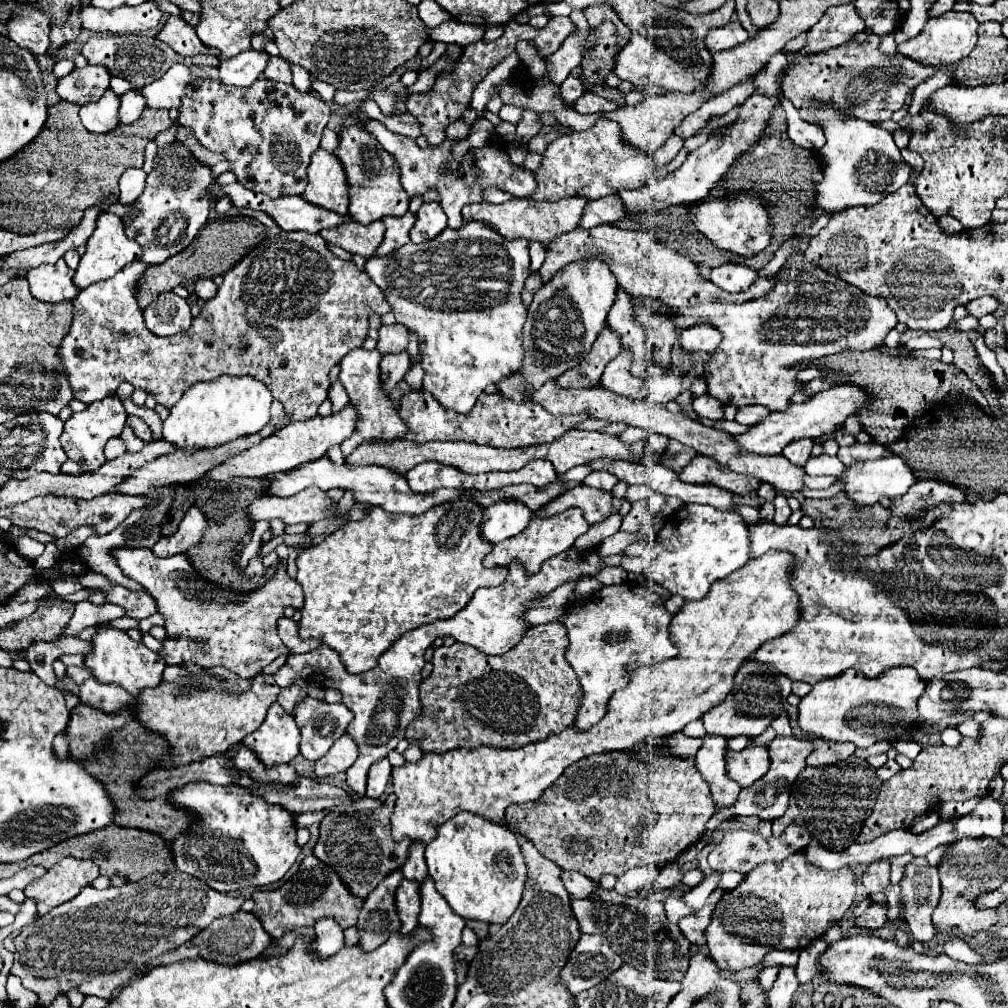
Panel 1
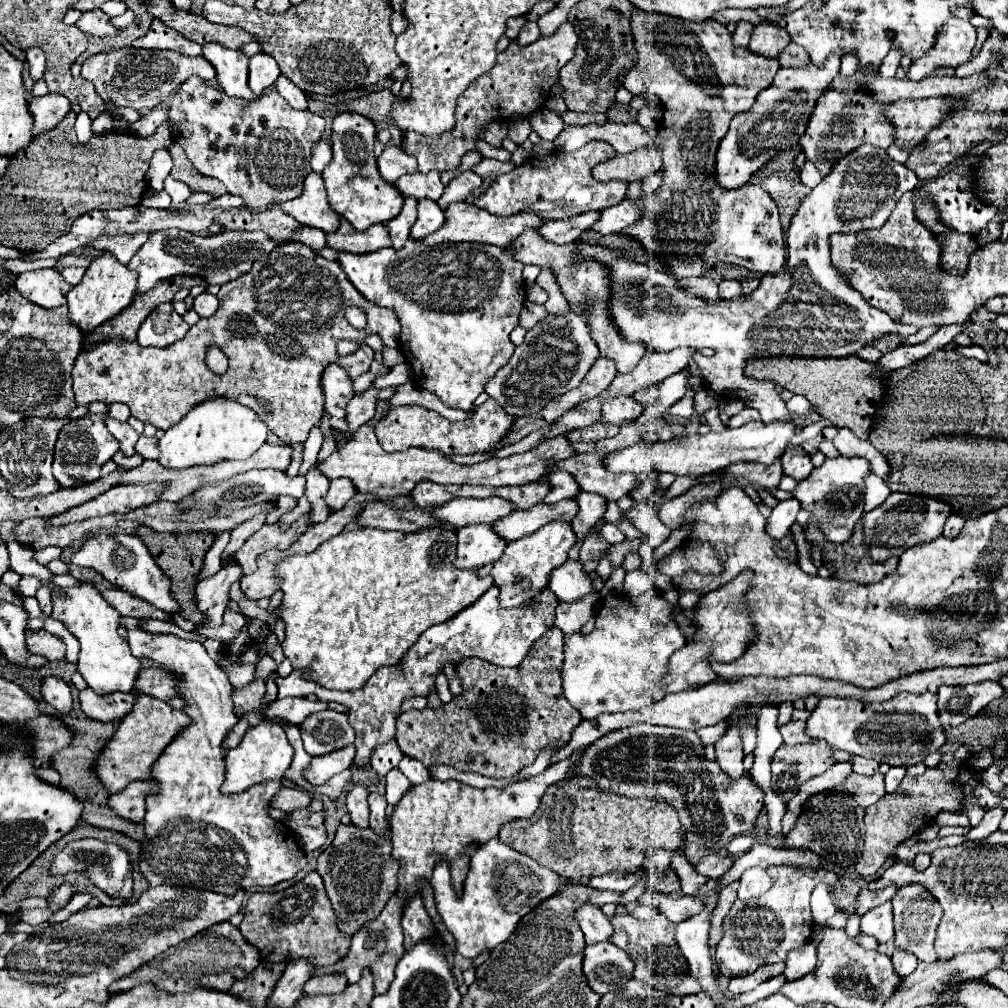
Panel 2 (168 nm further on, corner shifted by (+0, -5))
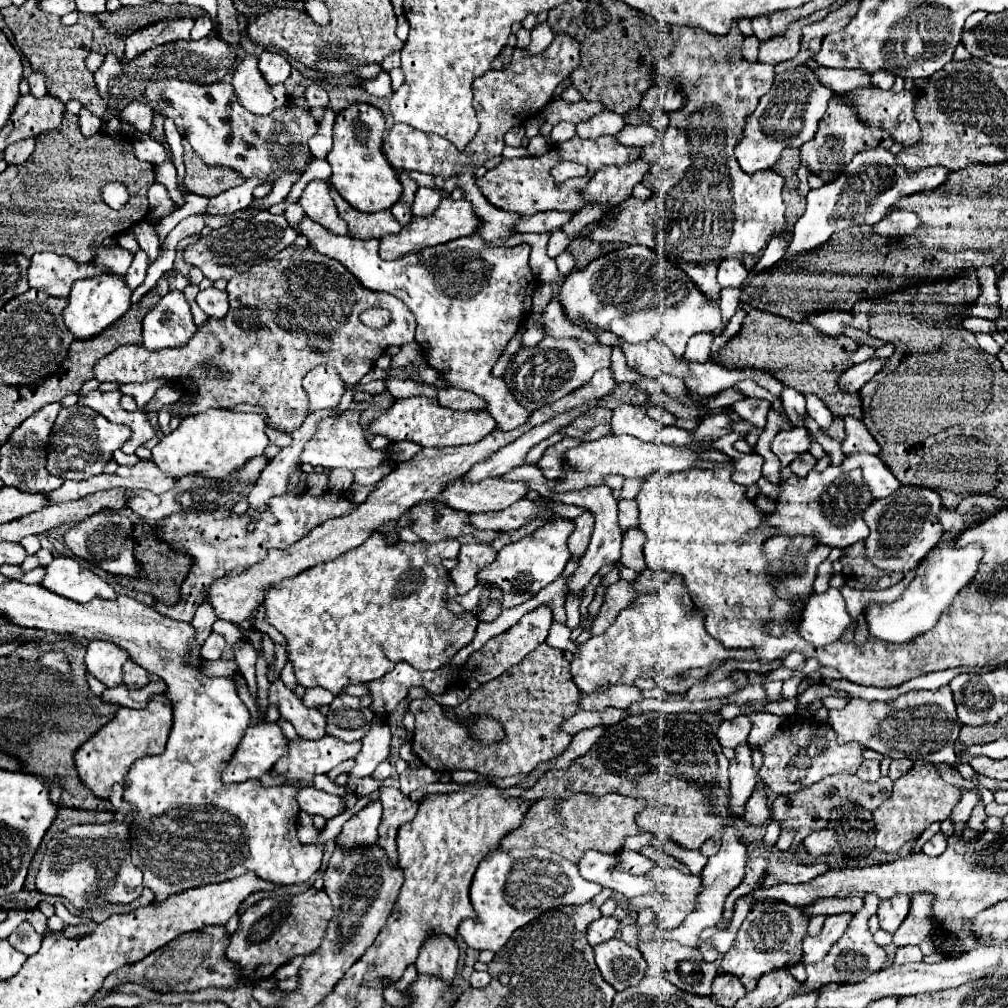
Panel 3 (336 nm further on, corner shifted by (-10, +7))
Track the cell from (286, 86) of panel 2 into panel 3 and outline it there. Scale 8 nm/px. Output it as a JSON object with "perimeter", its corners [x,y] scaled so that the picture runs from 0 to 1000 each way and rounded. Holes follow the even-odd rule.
{"perimeter":[[[307,85],[305,87],[305,101],[307,101],[309,107],[313,107],[313,105],[322,107],[326,103],[326,97],[324,97],[324,91],[318,85]]]}

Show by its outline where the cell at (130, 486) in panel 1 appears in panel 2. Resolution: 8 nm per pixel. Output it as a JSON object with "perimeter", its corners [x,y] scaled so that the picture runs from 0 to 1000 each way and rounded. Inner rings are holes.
{"perimeter":[[[126,480],[126,482],[112,482],[106,488],[98,490],[94,496],[88,496],[86,500],[74,502],[59,512],[51,514],[51,520],[68,520],[68,518],[80,518],[92,512],[104,512],[104,510],[124,510],[132,504],[150,500],[158,496],[160,484],[156,480]]]}

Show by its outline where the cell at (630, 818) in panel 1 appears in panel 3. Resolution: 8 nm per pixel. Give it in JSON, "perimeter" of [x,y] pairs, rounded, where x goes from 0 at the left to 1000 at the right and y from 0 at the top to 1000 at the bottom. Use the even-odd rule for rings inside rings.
{"perimeter":[[[570,788],[563,794],[551,794],[551,792],[535,794],[523,804],[517,819],[497,833],[495,843],[537,839],[543,841],[545,845],[559,849],[564,855],[572,855],[580,843],[612,847],[616,845],[622,829],[636,825],[634,819],[630,817],[630,810],[638,802],[640,794],[622,792],[616,788],[600,788],[596,792]]]}

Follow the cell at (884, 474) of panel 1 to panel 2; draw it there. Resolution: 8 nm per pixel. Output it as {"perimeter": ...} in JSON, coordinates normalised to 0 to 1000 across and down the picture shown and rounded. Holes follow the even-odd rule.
{"perimeter":[[[822,454],[814,464],[809,464],[801,476],[793,478],[787,486],[787,492],[795,498],[795,502],[809,510],[813,524],[826,540],[836,540],[846,530],[850,516],[856,510],[856,472],[864,468],[864,462],[858,454]]]}

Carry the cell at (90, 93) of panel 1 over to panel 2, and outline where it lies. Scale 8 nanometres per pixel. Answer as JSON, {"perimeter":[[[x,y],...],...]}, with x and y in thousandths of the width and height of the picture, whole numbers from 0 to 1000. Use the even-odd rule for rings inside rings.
{"perimeter":[[[47,93],[39,97],[29,97],[29,107],[35,117],[35,127],[33,133],[41,133],[49,127],[53,127],[63,115],[70,109],[70,101],[64,95],[59,93]]]}

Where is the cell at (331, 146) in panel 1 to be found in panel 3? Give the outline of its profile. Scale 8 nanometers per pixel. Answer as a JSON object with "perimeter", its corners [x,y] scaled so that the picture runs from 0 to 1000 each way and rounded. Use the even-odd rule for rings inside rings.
{"perimeter":[[[324,105],[320,117],[316,119],[316,131],[307,137],[307,149],[313,157],[322,157],[330,145],[330,119],[332,111],[328,109],[328,105]]]}

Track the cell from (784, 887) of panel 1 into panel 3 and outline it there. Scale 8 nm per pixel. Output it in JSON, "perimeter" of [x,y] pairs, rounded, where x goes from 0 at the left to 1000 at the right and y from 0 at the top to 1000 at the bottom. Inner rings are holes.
{"perimeter":[[[775,895],[749,897],[749,901],[741,907],[739,915],[735,917],[725,942],[717,948],[717,964],[731,968],[741,982],[747,982],[755,968],[793,956],[795,933],[801,929],[801,917],[803,911],[797,907],[797,901],[787,901]]]}

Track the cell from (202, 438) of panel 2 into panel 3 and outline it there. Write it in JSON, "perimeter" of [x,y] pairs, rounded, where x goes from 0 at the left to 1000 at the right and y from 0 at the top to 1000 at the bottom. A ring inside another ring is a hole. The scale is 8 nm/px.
{"perimeter":[[[205,407],[195,413],[182,415],[180,423],[168,433],[160,435],[150,446],[150,456],[164,468],[164,472],[180,474],[197,470],[211,476],[221,476],[239,466],[249,454],[259,452],[265,444],[267,435],[263,433],[263,419],[251,409],[229,409],[229,407]]]}

